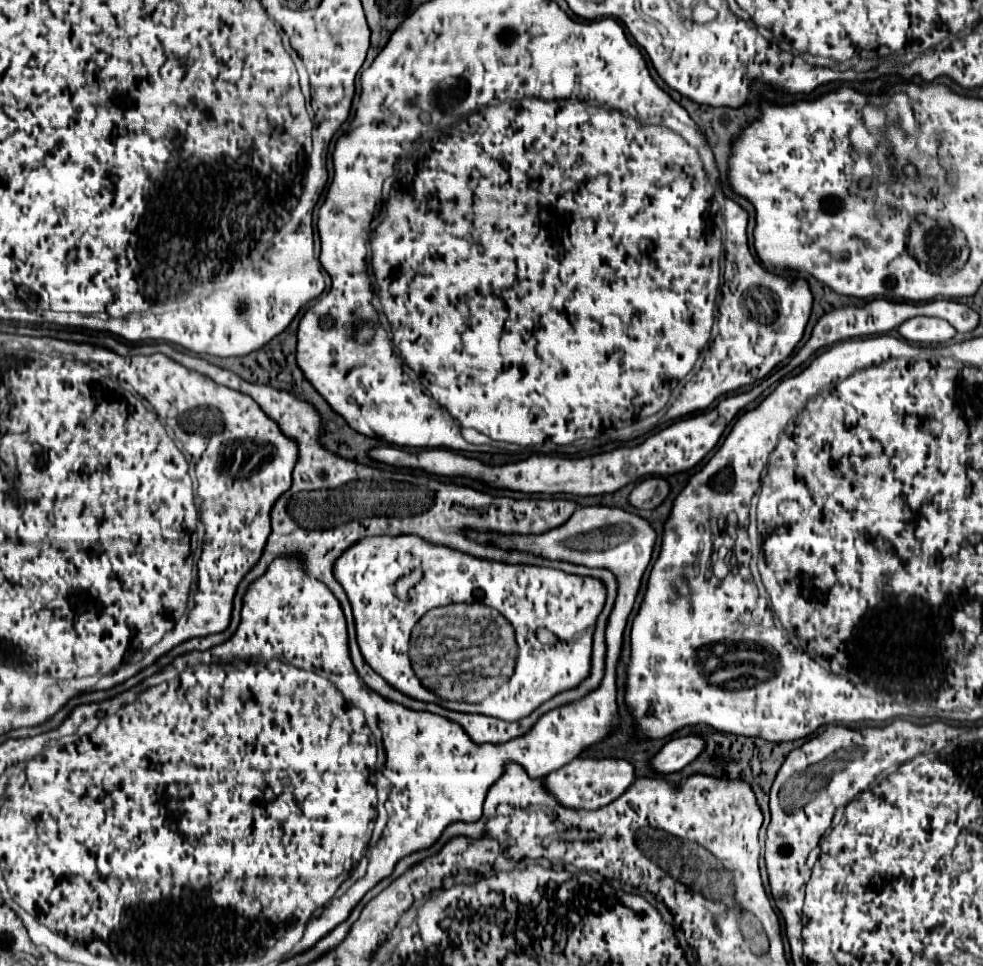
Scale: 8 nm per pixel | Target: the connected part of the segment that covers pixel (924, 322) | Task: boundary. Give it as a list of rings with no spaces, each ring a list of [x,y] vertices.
[[[919,316],[919,318],[909,318],[903,322],[903,326],[897,328],[897,332],[909,340],[909,342],[919,342],[919,344],[935,344],[935,342],[947,342],[955,336],[955,330],[949,322],[941,318],[929,318],[929,316]]]

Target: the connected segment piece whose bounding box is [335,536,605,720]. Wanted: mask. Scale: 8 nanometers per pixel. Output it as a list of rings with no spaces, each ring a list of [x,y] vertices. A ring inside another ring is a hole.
[[[415,536],[365,538],[357,542],[347,552],[343,552],[343,556],[335,562],[335,578],[343,584],[351,600],[355,626],[357,626],[357,642],[367,664],[377,674],[381,674],[391,686],[395,686],[397,690],[401,690],[403,694],[411,698],[435,702],[443,708],[457,710],[457,712],[475,712],[475,714],[485,714],[485,716],[493,716],[501,720],[519,720],[519,718],[529,716],[537,706],[541,706],[555,694],[577,686],[589,674],[591,642],[593,642],[591,638],[595,630],[595,620],[605,604],[605,586],[603,582],[595,578],[571,576],[561,570],[543,568],[543,566],[541,568],[539,566],[511,566],[511,564],[501,564],[501,562],[489,562],[489,560],[483,562],[479,558],[449,550],[445,546],[433,546]],[[417,566],[423,566],[423,580],[413,588],[413,600],[401,602],[395,594],[395,582],[401,576],[407,576]],[[451,602],[463,602],[463,604],[483,602],[485,606],[499,610],[511,622],[515,630],[515,640],[519,646],[515,674],[507,682],[503,682],[503,686],[499,686],[499,690],[495,690],[491,698],[485,698],[483,702],[475,706],[467,706],[465,702],[447,702],[439,698],[437,694],[423,690],[423,684],[415,678],[415,672],[411,670],[411,660],[407,658],[409,636],[411,636],[411,628],[415,626],[415,622],[419,622],[419,618],[427,610],[433,610],[435,606],[447,606]]]

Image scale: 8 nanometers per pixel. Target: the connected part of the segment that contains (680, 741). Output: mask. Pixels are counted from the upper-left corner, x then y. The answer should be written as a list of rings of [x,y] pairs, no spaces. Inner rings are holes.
[[[685,736],[685,738],[675,738],[669,740],[657,754],[655,758],[651,758],[649,768],[655,774],[673,774],[679,772],[681,768],[685,768],[691,760],[695,760],[699,756],[699,752],[703,752],[703,738],[701,736]]]

